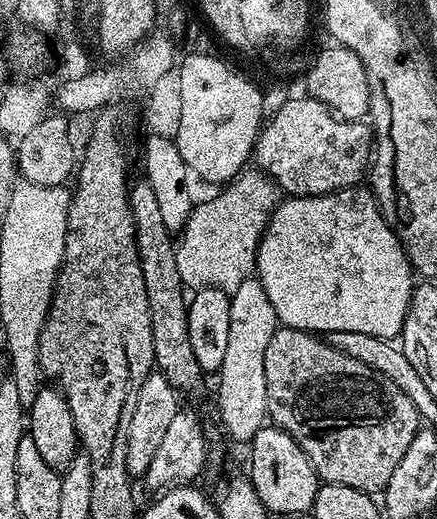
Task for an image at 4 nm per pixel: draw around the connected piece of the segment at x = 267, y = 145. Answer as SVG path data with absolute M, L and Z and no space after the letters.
M291 97L264 122L255 143L253 163L288 196L331 195L355 187L371 162L373 131L366 122L341 119L310 97Z

